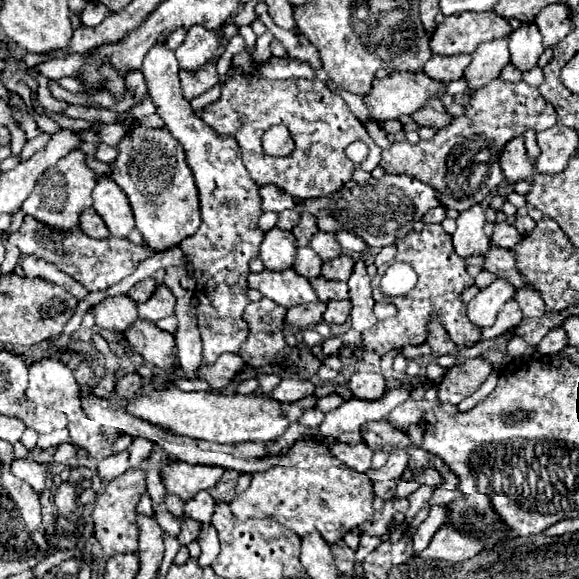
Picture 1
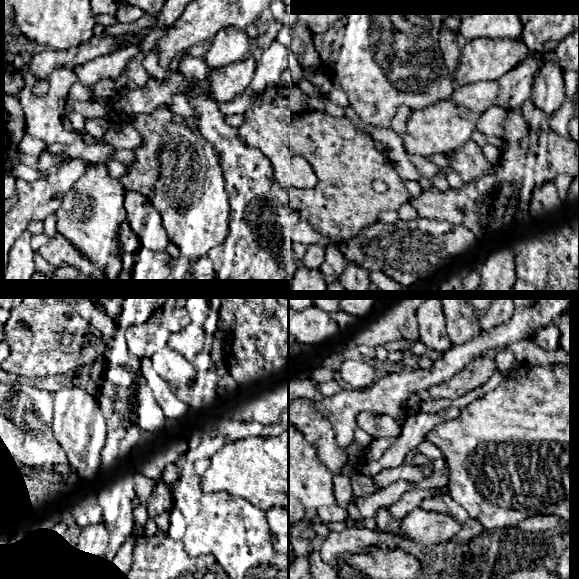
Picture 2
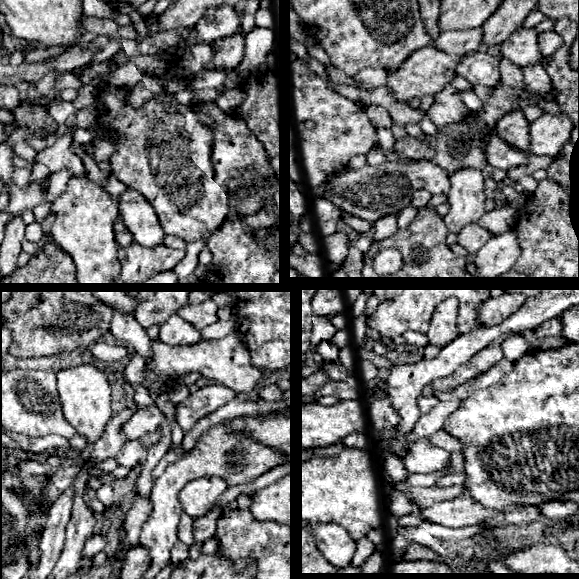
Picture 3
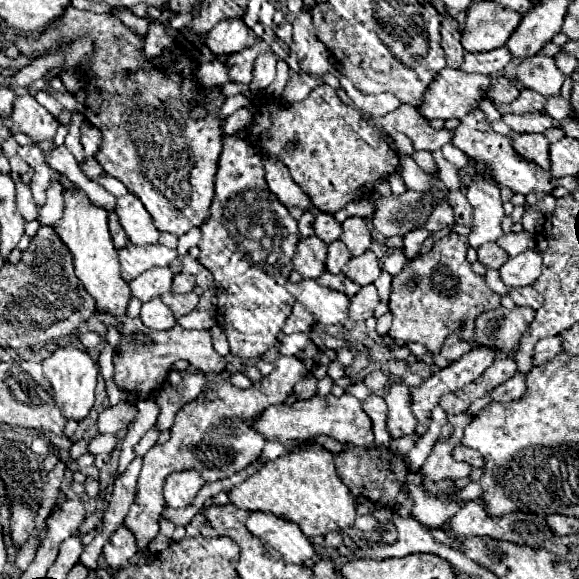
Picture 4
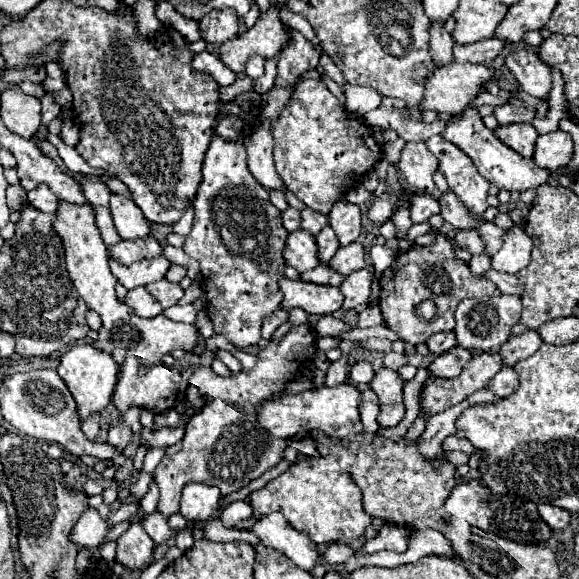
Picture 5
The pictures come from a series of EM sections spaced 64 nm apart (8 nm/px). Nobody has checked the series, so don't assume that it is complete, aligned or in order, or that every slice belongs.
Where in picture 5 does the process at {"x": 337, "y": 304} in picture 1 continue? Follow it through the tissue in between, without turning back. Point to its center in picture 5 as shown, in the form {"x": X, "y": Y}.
{"x": 357, "y": 288}

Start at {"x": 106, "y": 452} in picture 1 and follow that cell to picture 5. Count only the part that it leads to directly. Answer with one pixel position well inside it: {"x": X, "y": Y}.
{"x": 91, "y": 374}

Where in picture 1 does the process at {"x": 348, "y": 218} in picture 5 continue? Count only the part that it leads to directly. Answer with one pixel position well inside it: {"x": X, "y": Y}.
{"x": 326, "y": 244}

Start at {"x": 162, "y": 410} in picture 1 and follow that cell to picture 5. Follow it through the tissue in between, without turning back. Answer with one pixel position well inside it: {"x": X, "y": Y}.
{"x": 337, "y": 411}

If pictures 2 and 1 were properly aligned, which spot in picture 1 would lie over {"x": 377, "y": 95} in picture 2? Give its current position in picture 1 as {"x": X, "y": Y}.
{"x": 356, "y": 63}

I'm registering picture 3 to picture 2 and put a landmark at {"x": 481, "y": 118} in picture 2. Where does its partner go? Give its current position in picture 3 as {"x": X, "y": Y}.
{"x": 453, "y": 64}

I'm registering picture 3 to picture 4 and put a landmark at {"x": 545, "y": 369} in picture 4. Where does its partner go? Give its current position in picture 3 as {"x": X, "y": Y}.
{"x": 535, "y": 354}

